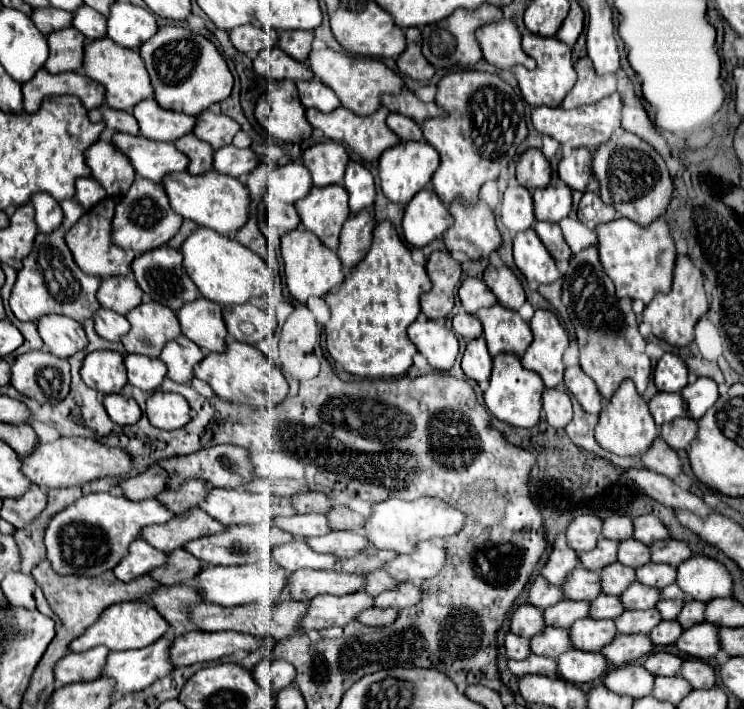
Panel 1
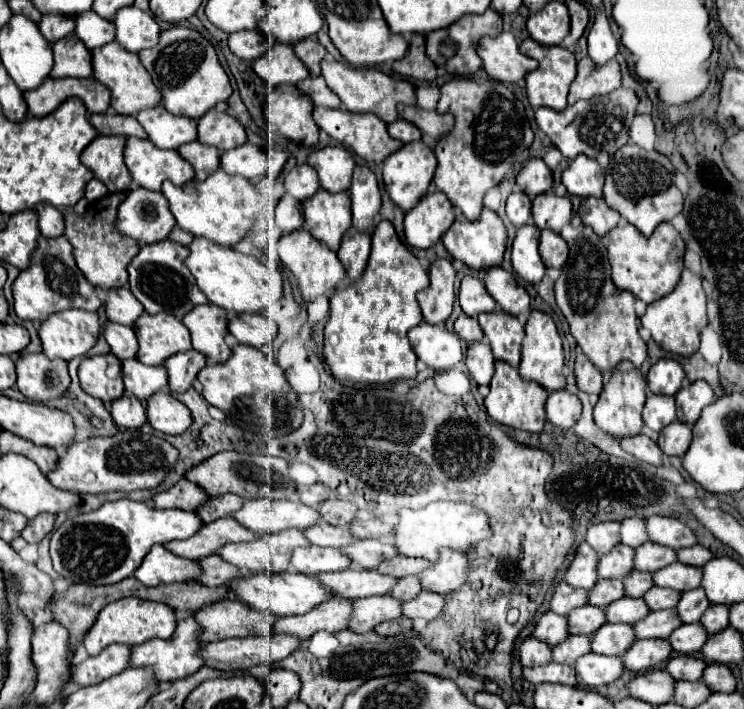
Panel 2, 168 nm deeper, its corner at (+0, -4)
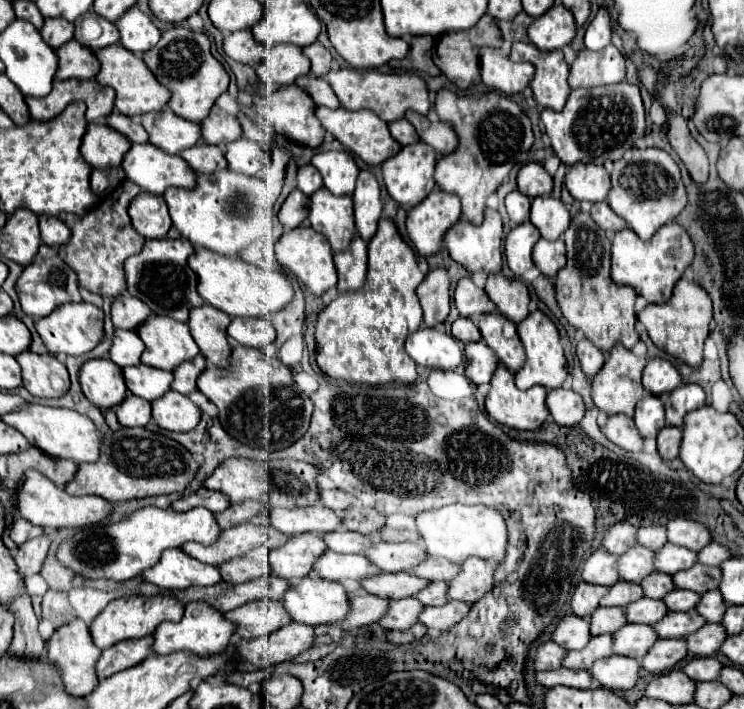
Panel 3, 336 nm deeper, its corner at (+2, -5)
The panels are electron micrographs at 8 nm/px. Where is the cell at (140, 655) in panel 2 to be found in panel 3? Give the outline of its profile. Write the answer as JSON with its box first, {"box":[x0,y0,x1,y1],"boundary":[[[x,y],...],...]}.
{"box":[154,602,236,656],"boundary":[[[190,602],[186,604],[186,614],[180,622],[162,622],[158,630],[154,632],[154,652],[156,654],[172,654],[178,650],[190,650],[198,656],[210,656],[220,654],[230,644],[230,638],[236,630],[236,624],[222,616],[220,610],[212,608],[206,602]]]}

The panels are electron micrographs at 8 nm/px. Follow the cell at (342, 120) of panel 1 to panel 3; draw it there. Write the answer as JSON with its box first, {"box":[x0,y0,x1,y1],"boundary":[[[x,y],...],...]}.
{"box":[316,108,402,166],"boundary":[[[318,108],[316,110],[316,116],[318,120],[322,122],[322,126],[350,152],[354,152],[356,156],[360,156],[366,164],[370,166],[378,166],[382,164],[384,160],[388,160],[390,156],[398,154],[398,150],[402,150],[402,146],[392,138],[390,130],[388,130],[388,124],[382,122],[374,112],[370,110],[362,110],[362,112],[350,112],[350,110],[344,110],[344,108]]]}

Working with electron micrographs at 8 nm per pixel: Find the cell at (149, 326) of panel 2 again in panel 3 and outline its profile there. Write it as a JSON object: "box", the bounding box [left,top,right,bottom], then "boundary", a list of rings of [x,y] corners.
{"box":[136,314,200,370],"boundary":[[[152,314],[136,330],[136,334],[146,344],[142,364],[152,368],[174,370],[176,366],[194,358],[200,352],[188,330],[188,324],[182,324],[174,318]]]}

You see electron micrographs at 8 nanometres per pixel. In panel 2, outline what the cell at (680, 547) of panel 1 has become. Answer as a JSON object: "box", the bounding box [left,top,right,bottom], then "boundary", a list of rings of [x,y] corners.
{"box":[676,545,712,567],"boundary":[[[692,545],[692,547],[684,547],[676,551],[676,559],[684,565],[692,565],[692,567],[700,567],[704,565],[704,561],[712,559],[712,553],[702,547],[702,545]]]}

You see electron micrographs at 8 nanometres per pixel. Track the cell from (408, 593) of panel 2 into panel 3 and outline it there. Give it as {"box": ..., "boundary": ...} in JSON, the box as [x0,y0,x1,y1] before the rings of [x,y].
{"box":[416,582,448,606],"boundary":[[[432,582],[426,590],[418,592],[416,598],[426,606],[444,606],[448,602],[448,584],[446,582]]]}

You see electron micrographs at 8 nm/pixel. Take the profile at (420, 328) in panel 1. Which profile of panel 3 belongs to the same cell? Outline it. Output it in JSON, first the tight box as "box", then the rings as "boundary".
{"box":[406,328,462,370],"boundary":[[[420,328],[406,340],[408,356],[426,368],[454,370],[462,362],[462,350],[458,342],[436,328]]]}

